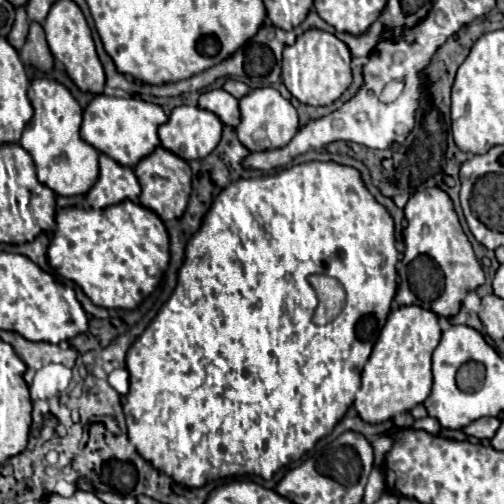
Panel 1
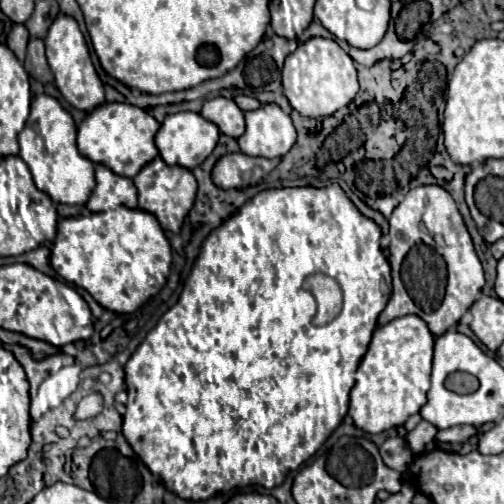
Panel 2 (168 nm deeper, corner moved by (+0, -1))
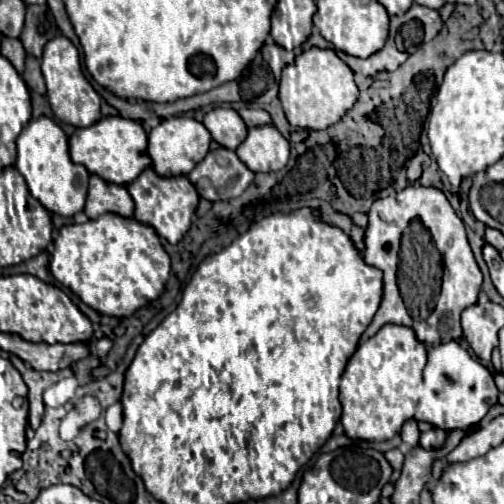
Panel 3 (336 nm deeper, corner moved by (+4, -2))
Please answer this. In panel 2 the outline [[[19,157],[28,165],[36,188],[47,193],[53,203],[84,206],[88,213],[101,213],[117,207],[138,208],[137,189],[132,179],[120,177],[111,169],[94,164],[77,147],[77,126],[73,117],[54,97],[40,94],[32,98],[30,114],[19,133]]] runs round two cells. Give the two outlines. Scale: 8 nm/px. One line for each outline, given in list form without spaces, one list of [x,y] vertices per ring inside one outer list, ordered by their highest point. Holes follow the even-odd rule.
[[[40,94],[32,98],[30,114],[19,133],[19,157],[28,165],[36,188],[47,193],[53,203],[85,206],[95,189],[95,164],[78,151],[77,126],[73,117],[54,97]]]
[[[95,164],[95,180],[95,189],[84,206],[88,213],[101,213],[117,207],[138,208],[137,189],[129,177],[120,177],[108,167]]]

